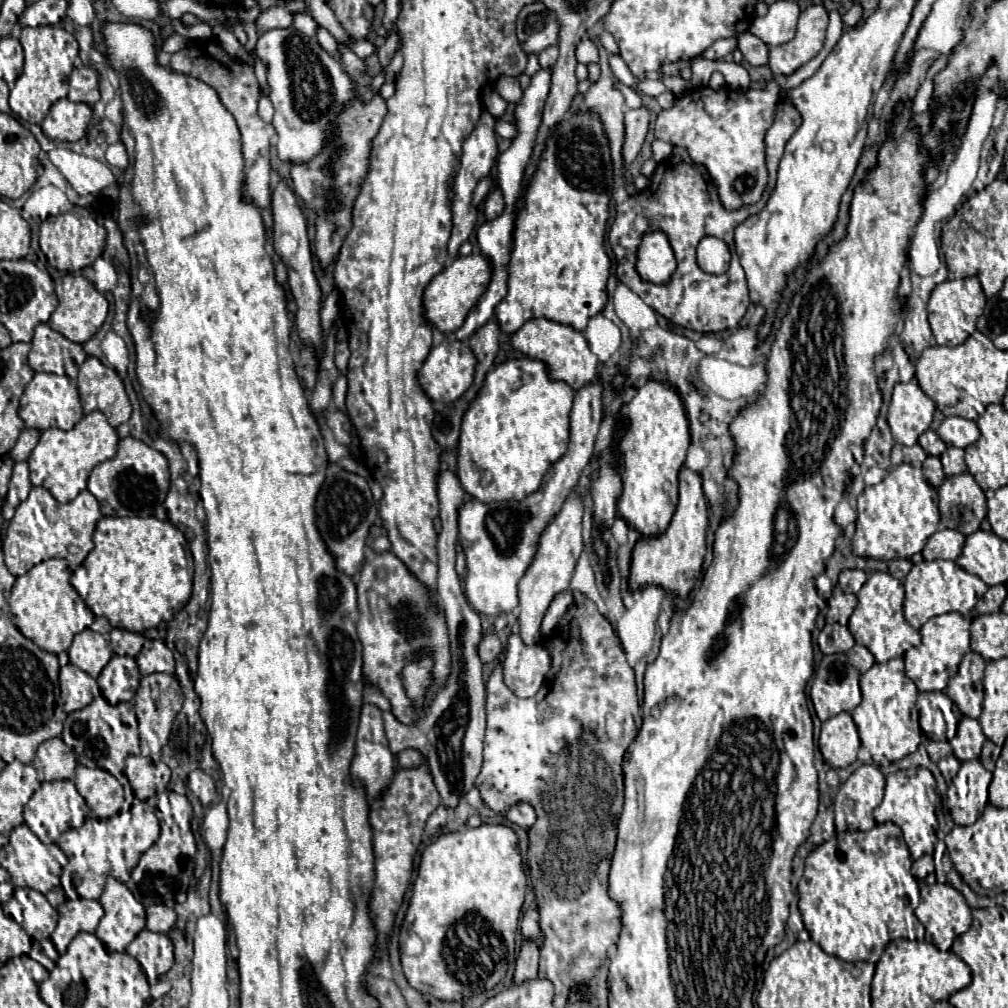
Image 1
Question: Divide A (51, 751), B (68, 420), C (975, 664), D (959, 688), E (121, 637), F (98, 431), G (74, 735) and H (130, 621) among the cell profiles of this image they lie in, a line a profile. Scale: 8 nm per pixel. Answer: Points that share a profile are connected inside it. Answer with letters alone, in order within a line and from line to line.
A
B
C D
E
F
G
H

